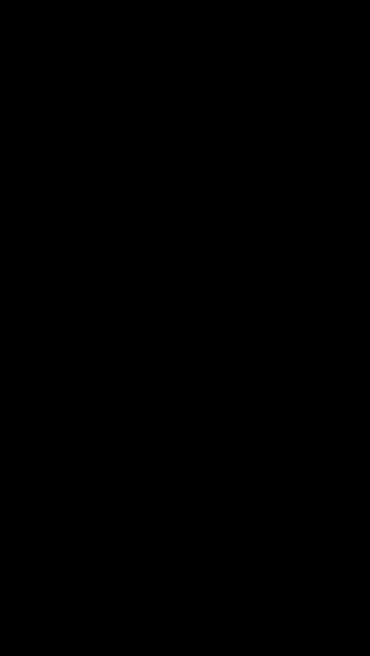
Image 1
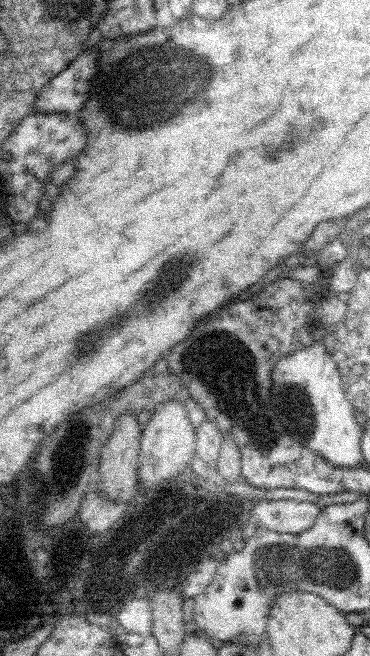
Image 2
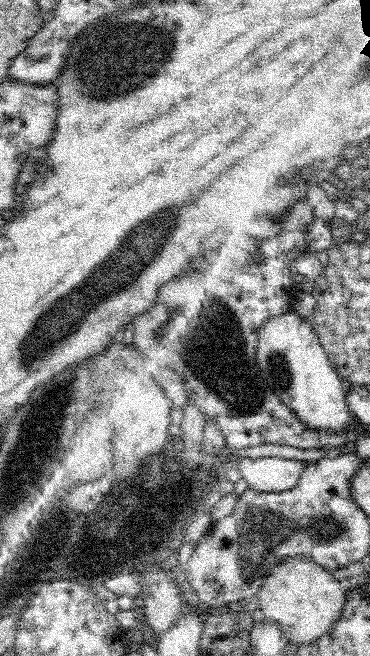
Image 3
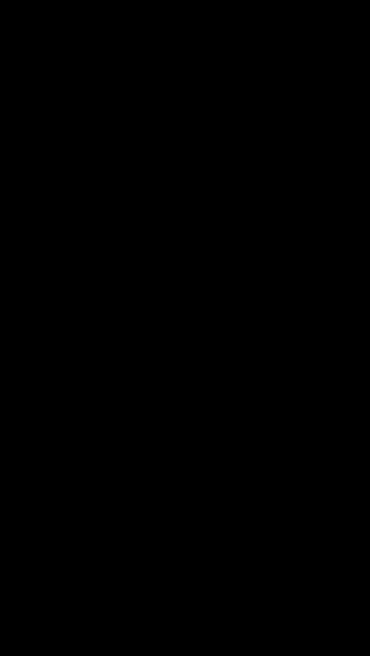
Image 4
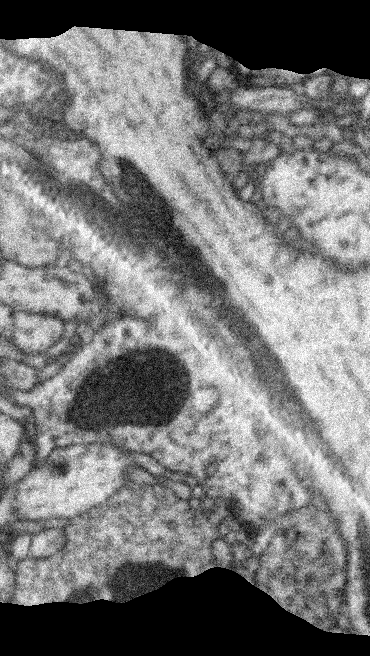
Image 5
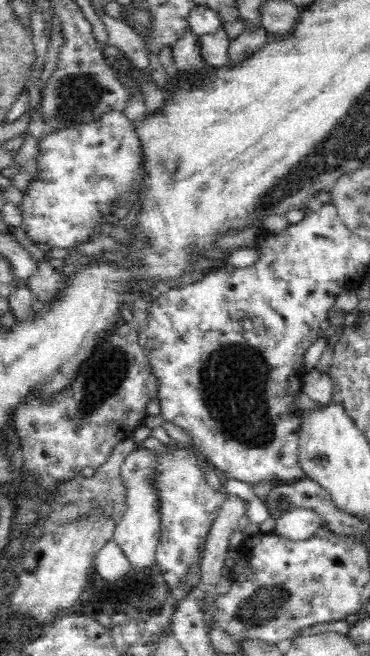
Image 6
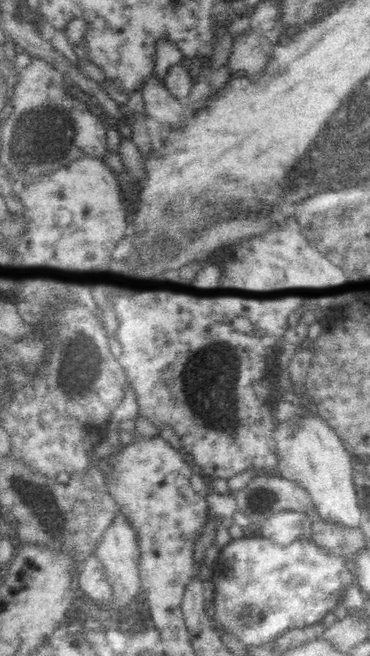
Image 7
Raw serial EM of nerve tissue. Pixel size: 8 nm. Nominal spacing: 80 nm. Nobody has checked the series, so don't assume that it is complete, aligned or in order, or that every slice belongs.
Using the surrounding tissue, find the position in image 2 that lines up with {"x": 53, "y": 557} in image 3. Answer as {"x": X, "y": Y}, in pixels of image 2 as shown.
{"x": 66, "y": 590}

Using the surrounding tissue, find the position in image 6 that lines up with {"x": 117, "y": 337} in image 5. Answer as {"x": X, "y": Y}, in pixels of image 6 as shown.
{"x": 185, "y": 413}

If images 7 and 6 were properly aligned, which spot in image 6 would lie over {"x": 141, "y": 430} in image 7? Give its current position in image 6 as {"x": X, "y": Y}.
{"x": 163, "y": 424}

